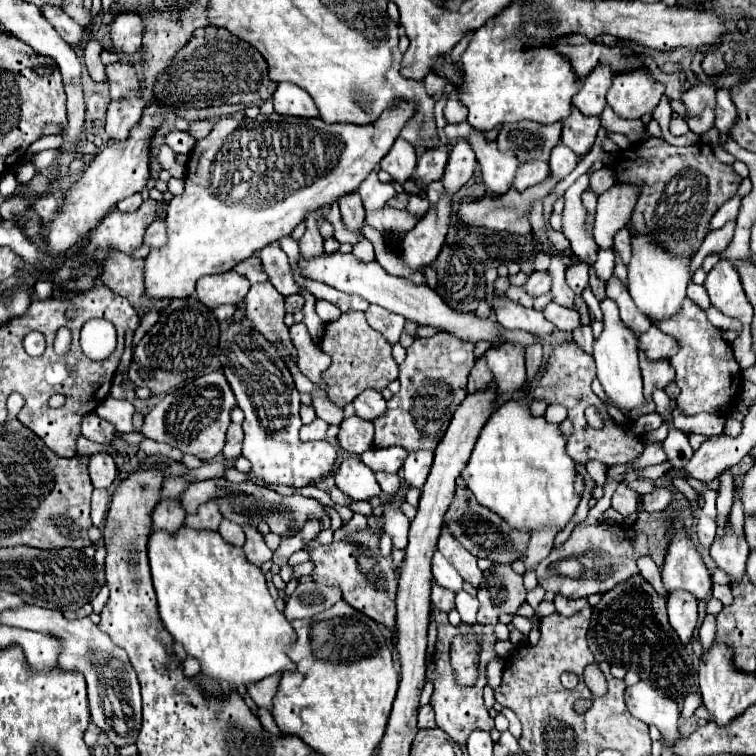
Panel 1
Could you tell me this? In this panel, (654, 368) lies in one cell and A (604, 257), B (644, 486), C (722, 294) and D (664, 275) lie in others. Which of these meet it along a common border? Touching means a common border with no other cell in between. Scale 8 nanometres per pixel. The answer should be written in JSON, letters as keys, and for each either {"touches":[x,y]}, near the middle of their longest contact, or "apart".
{"A":"apart","B":"apart","C":"apart","D":"apart"}

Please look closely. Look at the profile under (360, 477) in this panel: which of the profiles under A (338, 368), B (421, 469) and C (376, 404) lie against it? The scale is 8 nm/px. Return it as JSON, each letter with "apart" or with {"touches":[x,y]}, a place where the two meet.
{"A":"apart","B":"apart","C":"apart"}

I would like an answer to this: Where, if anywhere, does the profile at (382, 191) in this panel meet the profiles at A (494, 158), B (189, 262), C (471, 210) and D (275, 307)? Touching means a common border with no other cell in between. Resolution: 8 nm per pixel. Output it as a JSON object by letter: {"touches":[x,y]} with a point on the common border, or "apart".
{"A":"apart","B":{"touches":[364,179]},"C":"apart","D":"apart"}

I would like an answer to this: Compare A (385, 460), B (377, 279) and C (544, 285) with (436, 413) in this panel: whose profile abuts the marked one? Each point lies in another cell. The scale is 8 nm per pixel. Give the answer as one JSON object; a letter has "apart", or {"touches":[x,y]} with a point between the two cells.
{"A":{"touches":[391,446]},"B":{"touches":[459,337]},"C":"apart"}

